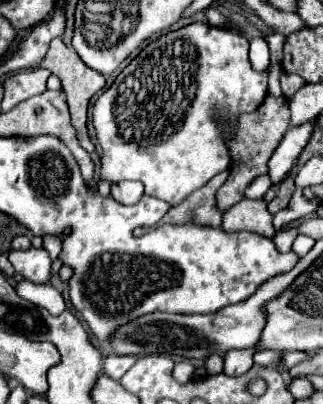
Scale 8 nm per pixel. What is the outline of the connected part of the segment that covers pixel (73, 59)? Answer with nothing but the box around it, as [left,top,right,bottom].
[42,37,106,153]

